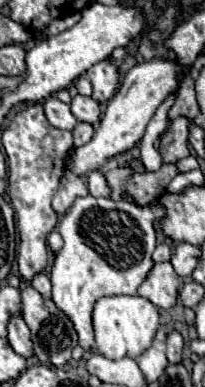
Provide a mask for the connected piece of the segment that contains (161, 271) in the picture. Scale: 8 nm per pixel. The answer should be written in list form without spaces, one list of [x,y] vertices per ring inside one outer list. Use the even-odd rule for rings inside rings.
[[[157,263],[151,275],[139,287],[139,295],[149,299],[159,309],[171,309],[177,301],[181,283],[183,281],[179,275],[175,275],[171,263]]]

